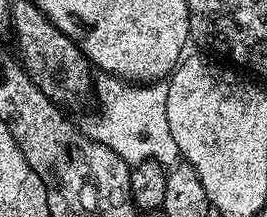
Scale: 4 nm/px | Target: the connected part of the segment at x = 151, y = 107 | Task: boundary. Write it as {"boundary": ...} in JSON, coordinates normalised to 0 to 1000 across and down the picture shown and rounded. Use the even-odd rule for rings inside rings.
{"boundary":[[[386,336],[352,369],[348,438],[371,452],[371,535],[333,581],[333,618],[360,659],[423,687],[479,760],[584,733],[599,770],[637,779],[674,747],[663,650],[633,604],[622,378],[539,392]]]}

